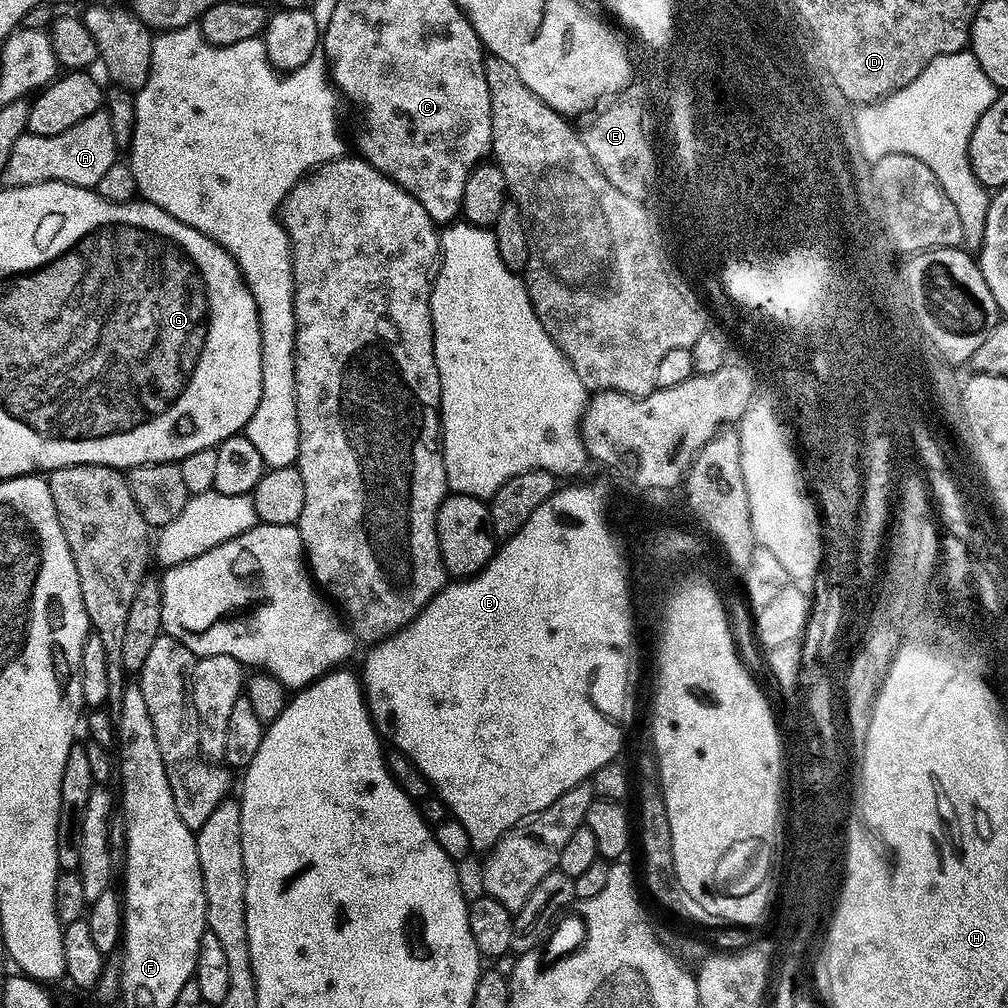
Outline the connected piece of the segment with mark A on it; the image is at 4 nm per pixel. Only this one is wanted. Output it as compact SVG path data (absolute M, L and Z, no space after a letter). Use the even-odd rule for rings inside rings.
M101 110L98 114L90 114L90 118L86 118L86 122L78 122L78 126L66 130L66 134L58 134L55 140L44 140L41 136L26 134L22 138L18 138L18 146L14 146L14 150L10 154L10 162L2 173L2 180L5 180L3 183L9 188L21 188L42 182L66 182L70 186L96 190L102 178L118 162L119 156L116 155L121 155L122 149L116 141L117 131L110 114L106 110Z

